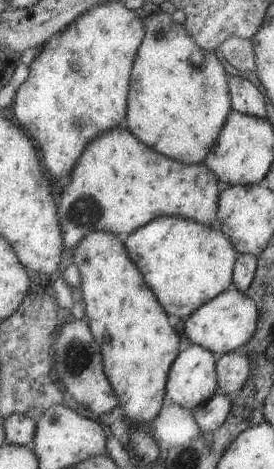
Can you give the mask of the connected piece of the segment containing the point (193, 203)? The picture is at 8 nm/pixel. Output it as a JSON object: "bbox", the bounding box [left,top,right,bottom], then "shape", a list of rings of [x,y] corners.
{"bbox":[58,125,221,248],"shape":[[[124,125],[100,132],[89,141],[70,172],[70,181],[63,186],[58,206],[62,246],[75,248],[89,231],[107,231],[126,237],[157,216],[188,218],[200,225],[216,224],[216,208],[221,184],[205,163],[188,165],[147,148]]]}

